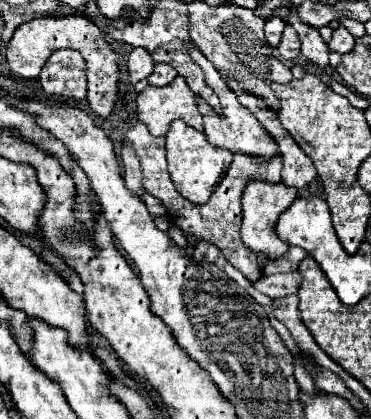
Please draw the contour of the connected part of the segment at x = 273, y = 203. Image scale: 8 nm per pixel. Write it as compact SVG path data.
M250 181L244 187L242 193L242 241L246 247L250 247L254 253L266 253L268 259L276 259L288 251L288 245L278 239L274 233L274 223L284 209L292 205L292 201L298 197L298 191L292 187L286 187L284 183L266 183L266 181Z

